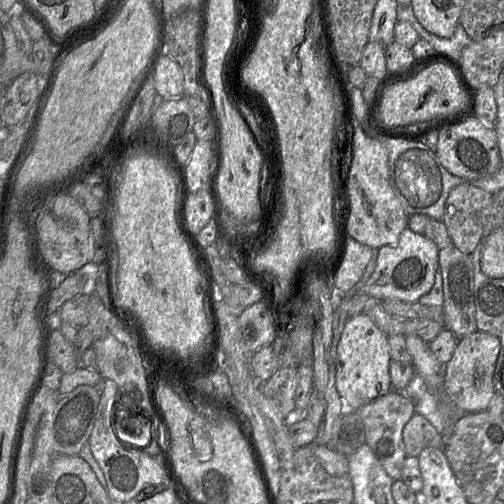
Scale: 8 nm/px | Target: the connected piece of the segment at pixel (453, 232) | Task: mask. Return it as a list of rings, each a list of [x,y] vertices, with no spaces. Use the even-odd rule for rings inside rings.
[[[465,183],[454,187],[445,202],[443,223],[453,245],[472,254],[484,238],[484,227],[491,211],[493,194]]]

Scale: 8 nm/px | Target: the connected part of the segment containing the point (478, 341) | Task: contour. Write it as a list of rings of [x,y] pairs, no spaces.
[[[476,331],[458,339],[451,360],[443,367],[443,392],[456,409],[464,413],[487,411],[495,393],[494,372],[500,348],[500,339],[486,332]]]

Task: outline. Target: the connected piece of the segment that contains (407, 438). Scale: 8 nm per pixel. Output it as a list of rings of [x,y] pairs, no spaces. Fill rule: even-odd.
[[[414,413],[402,432],[406,456],[418,457],[427,447],[444,447],[444,437],[421,414]]]

